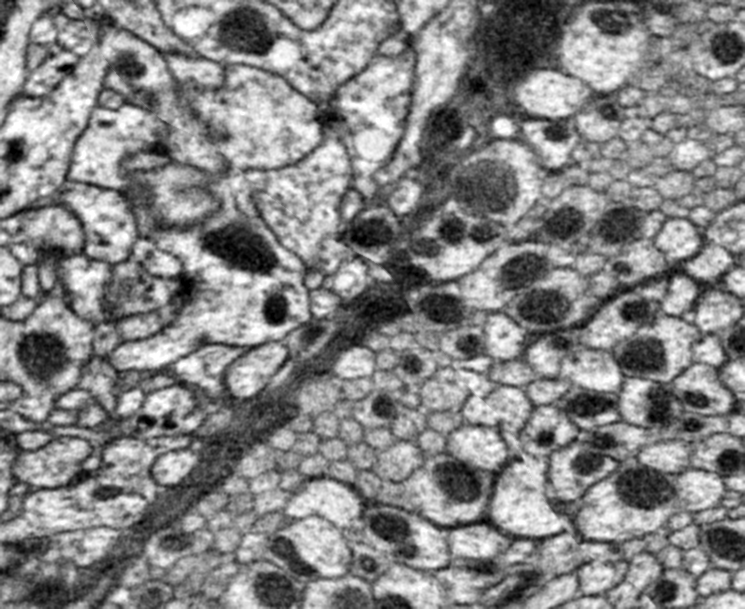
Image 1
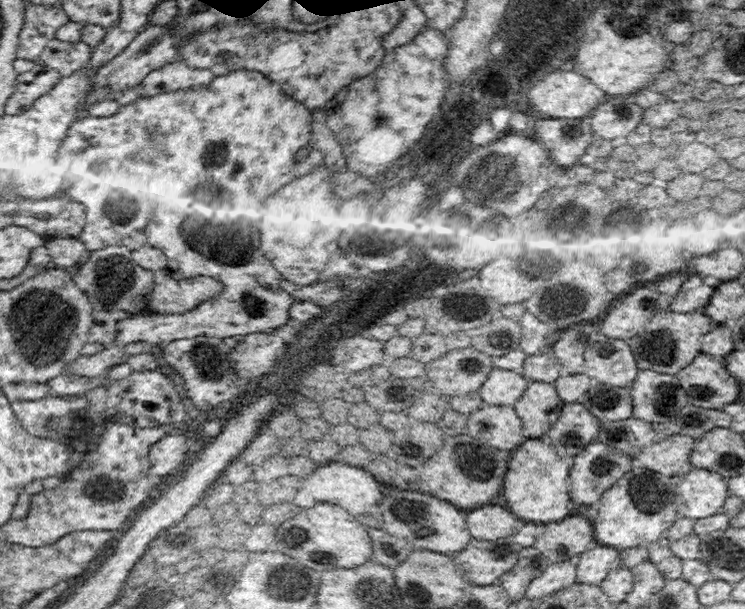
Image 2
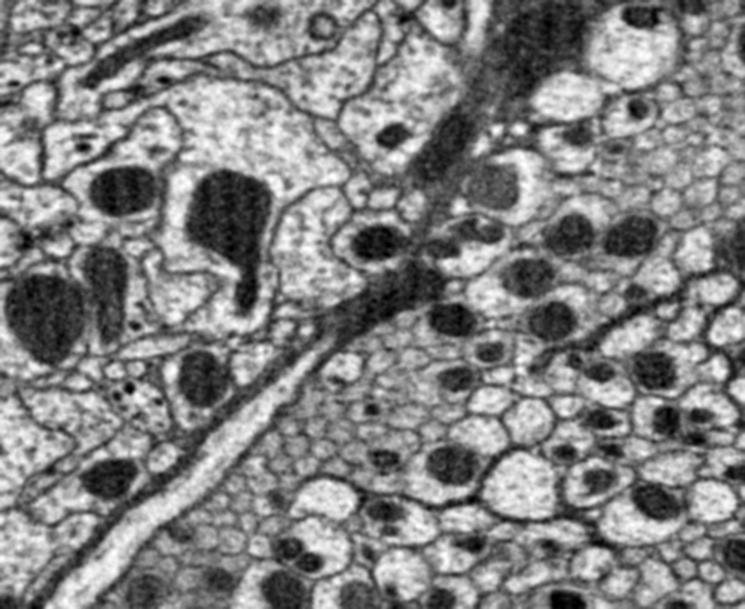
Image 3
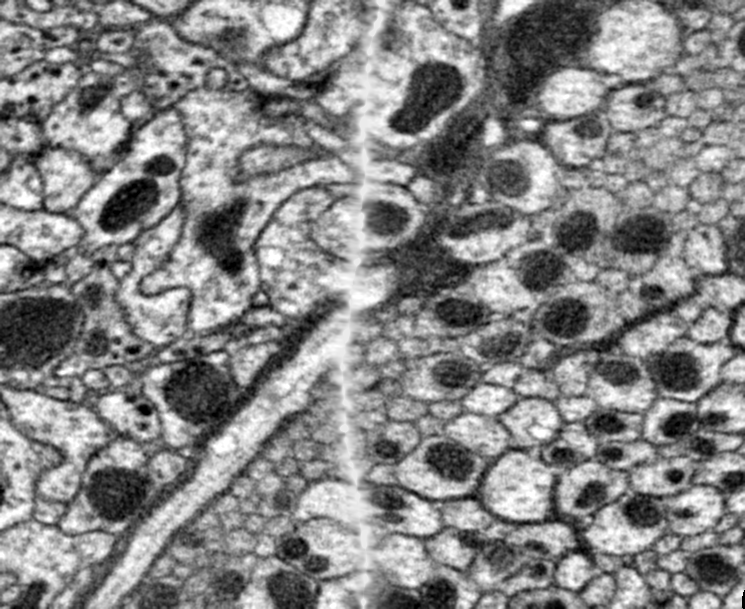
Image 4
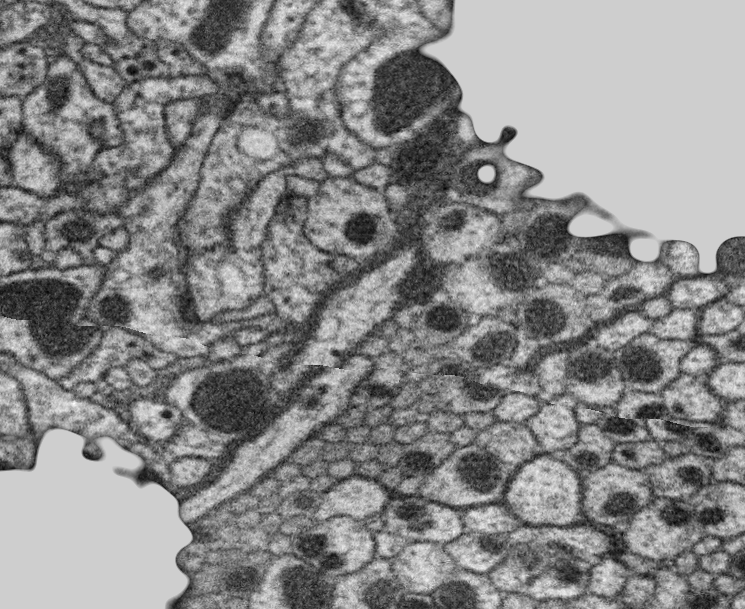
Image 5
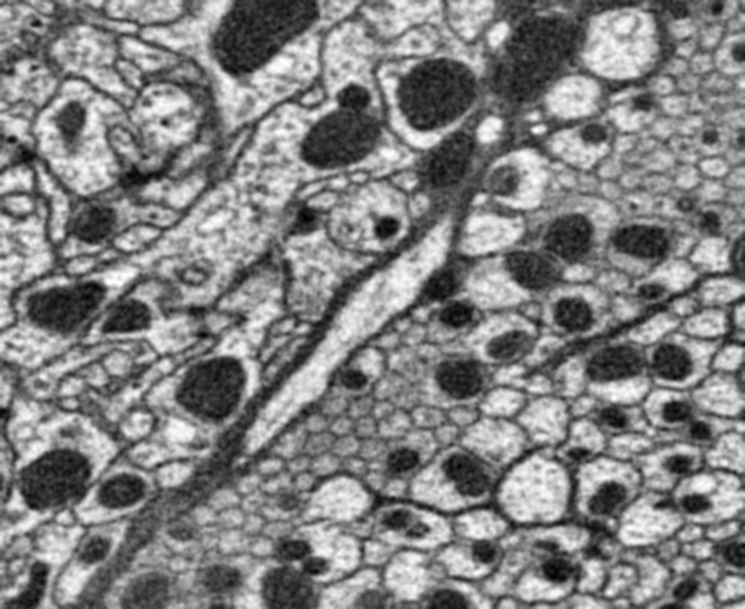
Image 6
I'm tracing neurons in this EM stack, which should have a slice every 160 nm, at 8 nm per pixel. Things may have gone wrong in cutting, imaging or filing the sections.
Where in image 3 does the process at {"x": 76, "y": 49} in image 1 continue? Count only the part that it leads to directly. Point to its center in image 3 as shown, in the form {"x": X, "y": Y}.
{"x": 66, "y": 41}

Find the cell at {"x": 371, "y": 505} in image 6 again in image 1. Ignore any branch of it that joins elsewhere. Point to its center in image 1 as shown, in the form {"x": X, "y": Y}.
{"x": 337, "y": 502}

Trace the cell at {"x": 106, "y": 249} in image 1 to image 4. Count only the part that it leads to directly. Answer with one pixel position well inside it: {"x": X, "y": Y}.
{"x": 140, "y": 192}

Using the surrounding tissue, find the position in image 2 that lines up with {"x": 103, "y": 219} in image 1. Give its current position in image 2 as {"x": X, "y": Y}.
{"x": 101, "y": 212}

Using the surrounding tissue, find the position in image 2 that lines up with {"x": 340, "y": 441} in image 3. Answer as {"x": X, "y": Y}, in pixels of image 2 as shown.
{"x": 366, "y": 426}

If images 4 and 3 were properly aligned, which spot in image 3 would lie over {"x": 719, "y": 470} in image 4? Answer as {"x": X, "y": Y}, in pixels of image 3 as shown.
{"x": 725, "y": 463}

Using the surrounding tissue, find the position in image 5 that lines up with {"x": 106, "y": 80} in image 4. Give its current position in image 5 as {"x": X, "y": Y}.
{"x": 79, "y": 59}

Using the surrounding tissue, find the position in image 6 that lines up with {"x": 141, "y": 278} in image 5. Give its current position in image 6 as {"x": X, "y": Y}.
{"x": 157, "y": 279}

